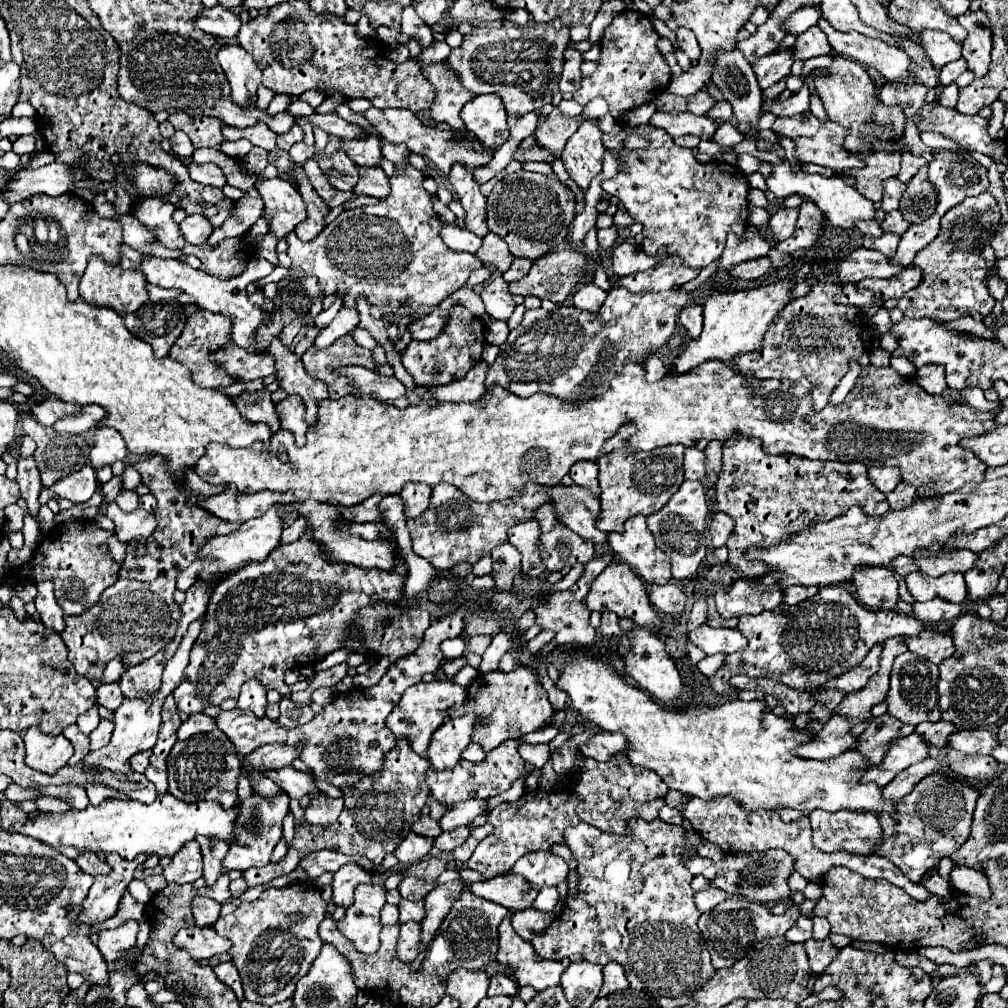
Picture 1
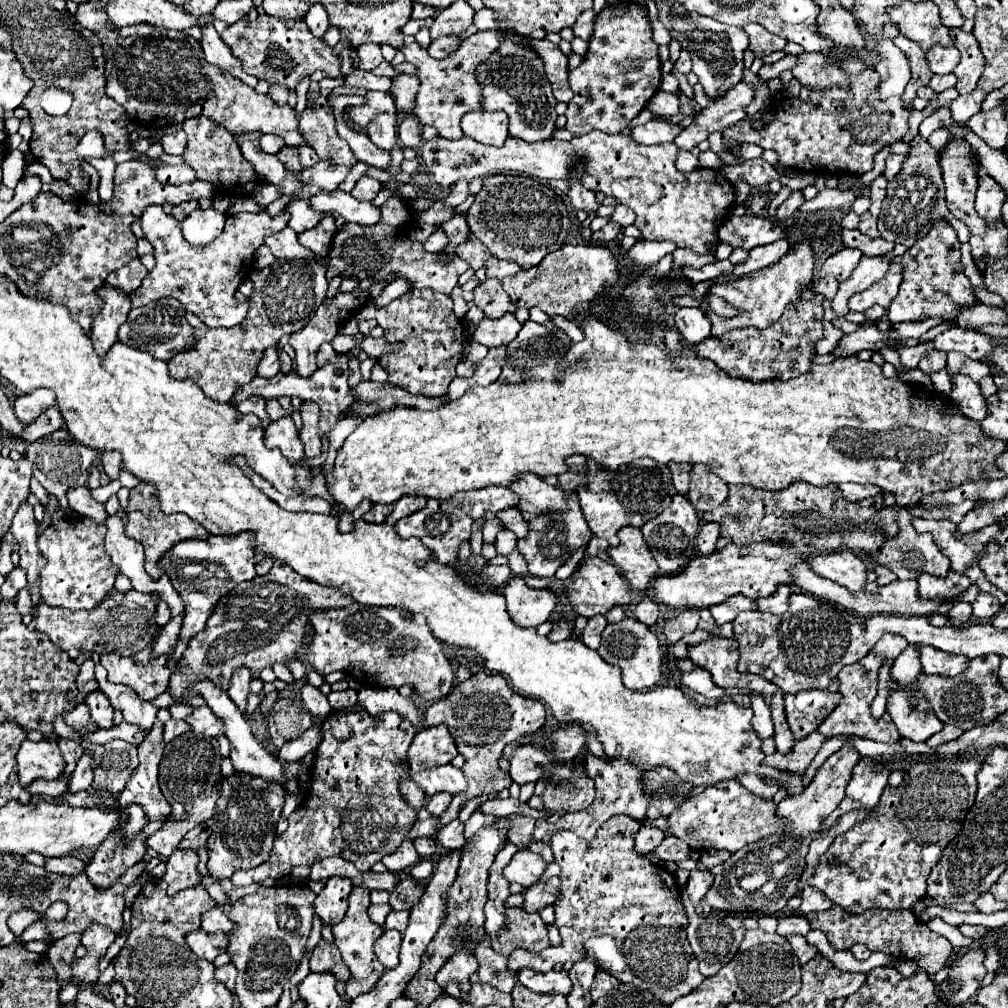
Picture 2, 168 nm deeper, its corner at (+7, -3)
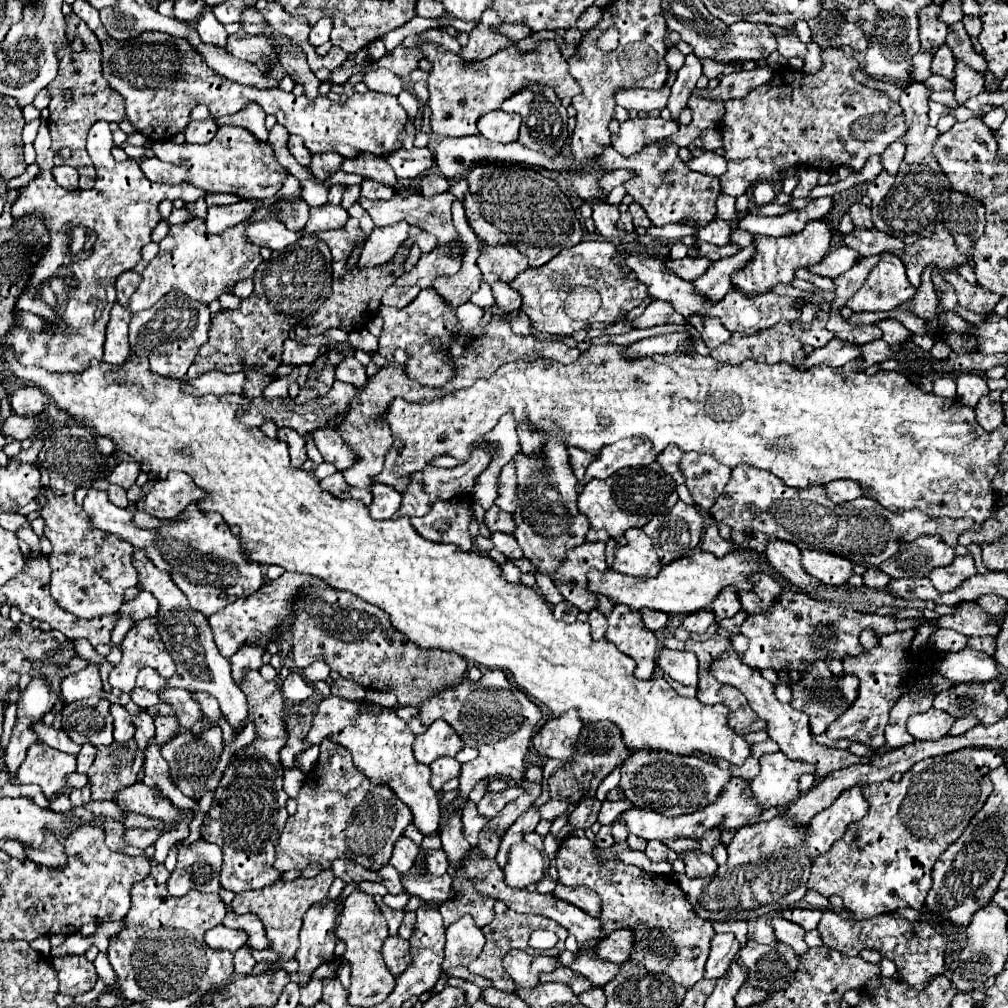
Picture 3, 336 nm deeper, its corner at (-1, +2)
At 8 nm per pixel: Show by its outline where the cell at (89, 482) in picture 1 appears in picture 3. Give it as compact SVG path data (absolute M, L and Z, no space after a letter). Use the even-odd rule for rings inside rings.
M88 490L84 504L84 512L90 516L94 526L102 532L110 532L120 540L132 542L134 548L150 550L146 556L154 562L156 568L166 570L174 584L186 594L192 608L198 608L204 616L210 616L224 606L228 606L226 598L218 594L226 592L228 596L252 595L258 592L264 578L260 572L260 564L246 562L240 554L240 538L230 534L230 528L222 524L222 516L216 512L202 512L196 502L188 504L182 514L160 528L138 528L132 524L132 512L126 508L118 508L108 500L106 492Z

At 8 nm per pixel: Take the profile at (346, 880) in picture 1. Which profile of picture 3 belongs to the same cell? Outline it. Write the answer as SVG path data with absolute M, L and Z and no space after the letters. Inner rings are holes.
M332 900L326 906L314 904L306 916L304 916L304 924L302 924L302 932L300 932L300 948L296 952L296 960L298 960L298 976L300 982L298 986L306 986L310 982L312 972L324 964L330 962L334 958L334 946L336 946L336 936L334 936L334 924L338 918L338 908L340 902Z

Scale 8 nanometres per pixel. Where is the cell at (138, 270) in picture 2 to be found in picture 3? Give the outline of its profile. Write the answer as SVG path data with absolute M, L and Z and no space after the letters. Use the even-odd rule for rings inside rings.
M134 270L124 272L124 274L116 280L116 292L118 292L116 302L118 302L122 308L128 308L128 300L130 300L130 296L136 292L138 284L140 284L140 274L136 274Z

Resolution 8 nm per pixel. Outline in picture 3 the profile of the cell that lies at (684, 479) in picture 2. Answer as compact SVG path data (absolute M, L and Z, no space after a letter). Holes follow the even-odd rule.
M674 448L674 450L664 450L664 452L658 456L658 464L662 466L662 470L664 470L666 474L670 474L670 476L676 480L676 484L682 484L682 482L684 482L684 476L682 476L680 470L678 470L678 462L680 462L680 452L676 454L676 448Z

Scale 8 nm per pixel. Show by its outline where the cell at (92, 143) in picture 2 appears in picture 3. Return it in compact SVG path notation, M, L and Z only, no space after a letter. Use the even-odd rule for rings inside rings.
M100 120L90 128L87 140L86 150L92 160L97 173L97 188L92 190L64 190L56 184L52 172L40 172L32 182L28 182L22 188L20 198L12 206L12 216L14 220L22 220L26 214L40 214L44 218L44 224L50 230L50 248L46 256L40 260L40 264L34 268L24 294L20 296L16 308L20 312L30 312L36 316L42 316L48 322L50 328L42 332L30 332L22 328L22 320L18 316L18 322L14 322L10 334L4 338L4 344L10 346L16 354L16 360L22 366L40 366L50 372L84 372L90 366L90 360L102 360L102 346L104 346L104 332L106 324L110 320L110 308L116 302L116 288L114 282L116 278L132 270L140 260L140 250L150 242L150 234L154 226L160 222L160 212L158 204L162 200L184 200L184 202L194 202L200 196L206 196L204 190L192 186L192 184L178 184L178 186L164 186L164 184L152 184L148 178L142 174L140 166L136 160L124 160L116 162L111 154L114 147L112 131L109 123ZM94 302L102 304L102 318L94 318ZM58 324L66 324L66 330L54 330Z

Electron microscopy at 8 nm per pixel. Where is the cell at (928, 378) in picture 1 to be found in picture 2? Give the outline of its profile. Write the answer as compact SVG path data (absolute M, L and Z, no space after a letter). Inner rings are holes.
M932 351L932 353L924 355L922 361L918 363L918 369L928 377L936 371L942 371L944 367L946 367L946 353L944 351Z

